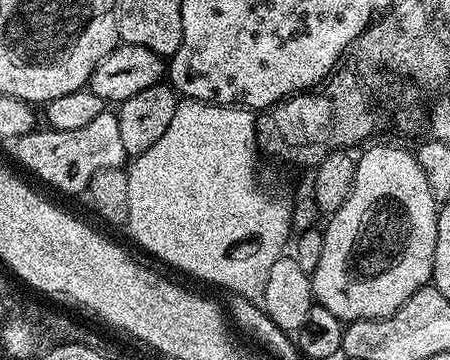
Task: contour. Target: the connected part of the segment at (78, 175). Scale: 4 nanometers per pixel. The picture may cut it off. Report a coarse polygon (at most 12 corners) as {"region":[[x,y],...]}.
{"region":[[106,109],[83,129],[34,129],[17,159],[61,191],[127,156]]}

